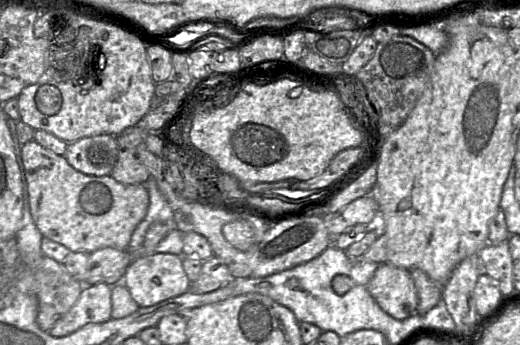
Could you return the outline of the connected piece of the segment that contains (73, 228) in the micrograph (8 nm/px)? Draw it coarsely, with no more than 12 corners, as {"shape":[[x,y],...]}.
{"shape":[[30,140],[30,212],[71,251],[127,250],[144,184],[90,176]]}

